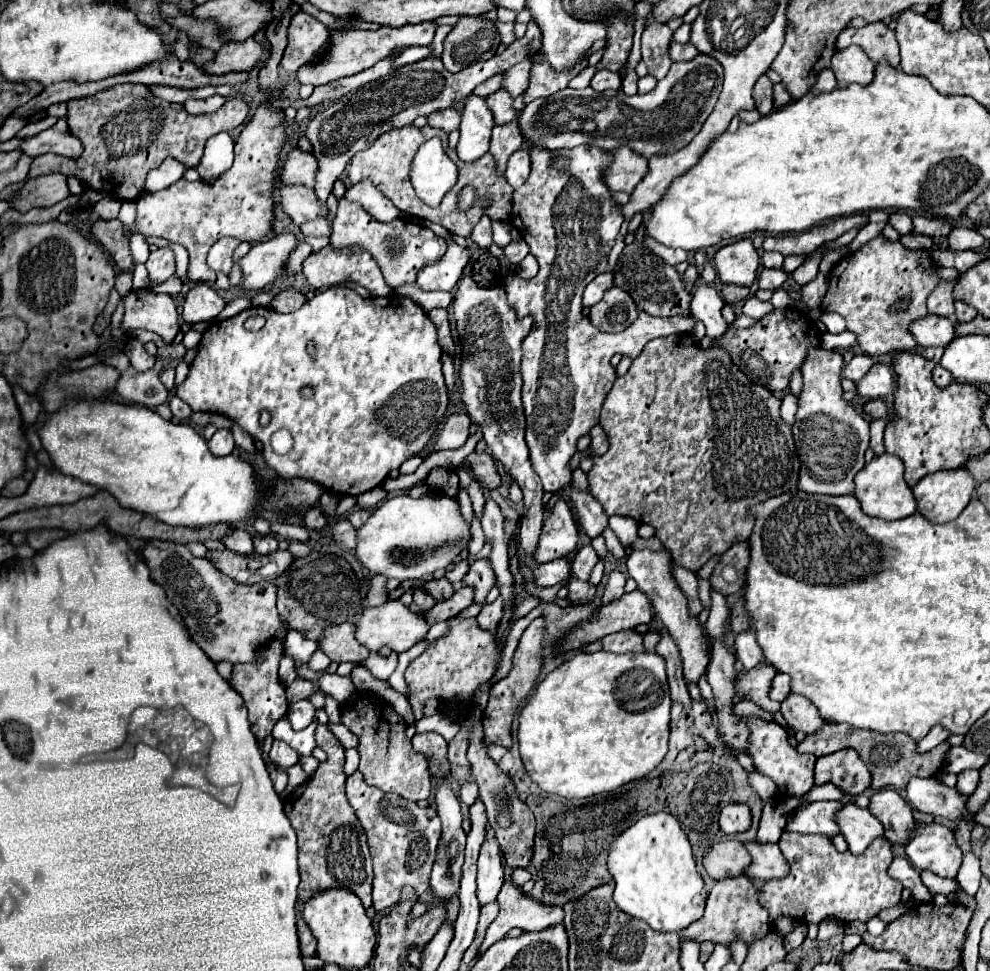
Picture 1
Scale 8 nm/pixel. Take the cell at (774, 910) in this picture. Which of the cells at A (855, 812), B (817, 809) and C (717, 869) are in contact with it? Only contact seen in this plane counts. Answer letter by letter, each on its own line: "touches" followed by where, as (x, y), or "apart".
A: touches (866, 848)
B: touches (809, 834)
C: apart

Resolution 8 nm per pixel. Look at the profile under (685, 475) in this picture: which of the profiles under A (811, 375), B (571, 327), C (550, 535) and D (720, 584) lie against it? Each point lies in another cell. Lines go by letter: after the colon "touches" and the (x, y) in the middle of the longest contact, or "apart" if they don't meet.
A: touches (796, 455)
B: touches (659, 337)
C: apart
D: touches (733, 545)

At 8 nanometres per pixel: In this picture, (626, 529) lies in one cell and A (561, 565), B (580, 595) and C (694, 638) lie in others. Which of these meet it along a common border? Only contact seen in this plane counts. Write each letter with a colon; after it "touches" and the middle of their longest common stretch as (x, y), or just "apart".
A: apart
B: apart
C: touches (648, 548)

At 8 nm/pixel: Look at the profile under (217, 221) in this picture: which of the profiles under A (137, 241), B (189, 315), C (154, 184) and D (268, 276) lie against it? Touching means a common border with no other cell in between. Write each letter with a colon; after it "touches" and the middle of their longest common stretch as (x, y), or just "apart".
A: touches (138, 233)
B: touches (204, 283)
C: touches (165, 187)
D: touches (263, 239)

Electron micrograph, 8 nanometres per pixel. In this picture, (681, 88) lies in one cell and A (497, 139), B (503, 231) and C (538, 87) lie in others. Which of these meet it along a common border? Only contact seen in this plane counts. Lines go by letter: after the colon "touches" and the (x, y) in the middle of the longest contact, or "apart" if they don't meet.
A: touches (521, 131)
B: apart
C: touches (546, 96)

